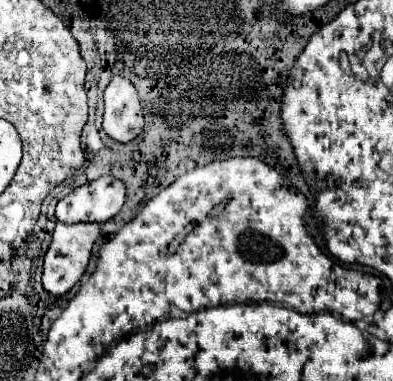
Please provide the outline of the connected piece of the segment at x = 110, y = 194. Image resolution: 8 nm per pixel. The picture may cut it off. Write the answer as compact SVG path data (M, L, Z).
M102 176L76 188L56 204L56 218L62 224L106 222L116 216L124 204L126 188L114 176Z

